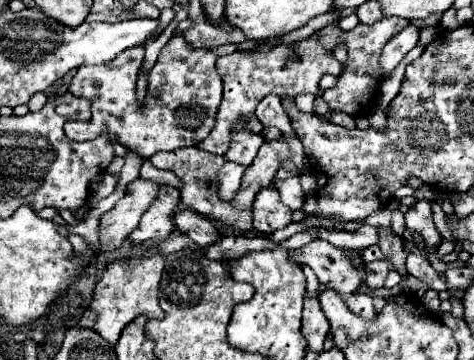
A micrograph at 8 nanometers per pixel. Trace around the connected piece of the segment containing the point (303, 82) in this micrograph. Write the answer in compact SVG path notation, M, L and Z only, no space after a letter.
M315 34L309 36L307 40L297 42L295 50L297 50L297 60L291 60L293 46L285 46L285 44L271 46L269 42L265 42L261 48L255 48L251 52L235 52L231 56L221 56L217 60L217 72L223 80L223 100L219 104L217 122L211 134L205 140L201 140L197 148L211 154L225 154L225 148L229 146L229 132L241 116L247 118L247 124L249 128L253 128L253 132L257 134L263 132L263 124L257 120L255 108L265 96L269 94L275 94L279 98L283 96L295 98L299 94L321 96L319 80L325 74L333 74L333 76L341 74L341 64L329 52L325 52L325 48L321 48L321 42L315 38Z

